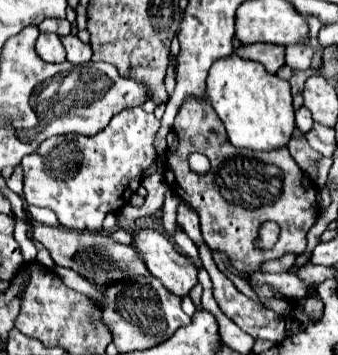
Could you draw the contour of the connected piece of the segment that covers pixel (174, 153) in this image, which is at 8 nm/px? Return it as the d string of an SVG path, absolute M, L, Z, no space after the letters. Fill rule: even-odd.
M186 97L184 103L180 105L180 111L174 121L174 147L168 149L166 155L166 167L164 167L164 179L168 187L192 207L192 211L200 217L200 229L204 243L212 251L224 251L230 257L230 263L238 271L252 271L262 267L262 263L280 259L286 253L302 255L306 251L306 233L310 227L316 223L320 205L318 205L318 187L316 183L302 173L302 169L296 165L292 155L288 153L286 147L278 147L274 151L242 151L234 147L226 139L226 129L222 127L222 121L218 115L214 115L214 109L206 99L196 99L196 97ZM190 153L204 153L210 159L210 171L206 175L198 175L190 169L188 165L188 155ZM274 221L280 225L280 235L278 241L272 249L256 249L256 239L258 239L258 229L262 223Z

